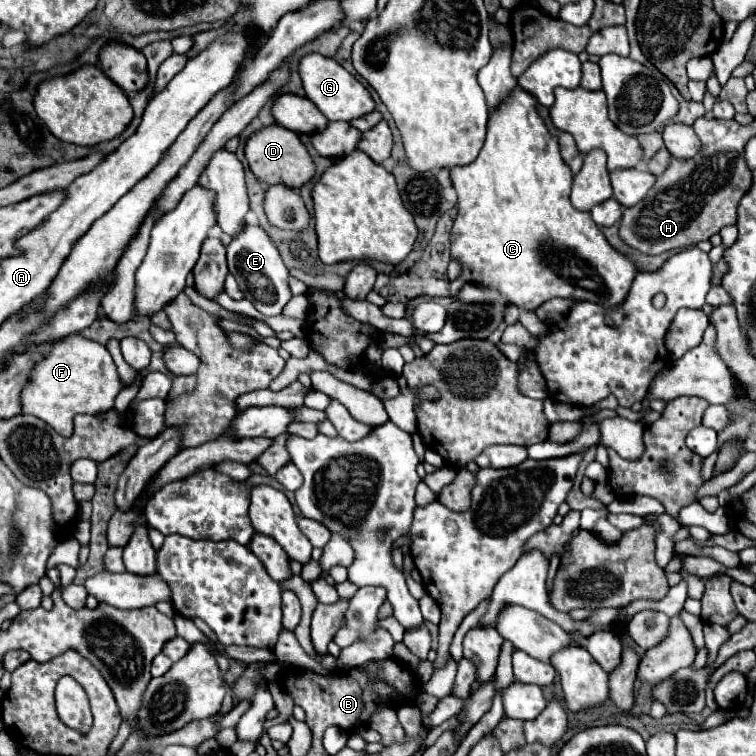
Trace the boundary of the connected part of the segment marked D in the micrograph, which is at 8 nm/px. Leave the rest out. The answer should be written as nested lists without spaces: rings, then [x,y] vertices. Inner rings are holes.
[[[269,125],[265,129],[255,131],[245,143],[245,157],[249,161],[253,175],[265,185],[285,183],[287,187],[299,189],[303,183],[307,183],[315,175],[313,159],[307,153],[305,145],[299,141],[297,133],[293,133],[281,125]]]

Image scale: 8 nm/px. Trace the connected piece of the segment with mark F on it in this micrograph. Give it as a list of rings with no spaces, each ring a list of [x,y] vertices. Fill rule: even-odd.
[[[69,335],[53,345],[53,349],[31,369],[21,391],[21,413],[37,417],[51,425],[59,435],[69,437],[77,413],[99,415],[111,411],[121,389],[123,385],[107,347],[81,335]]]

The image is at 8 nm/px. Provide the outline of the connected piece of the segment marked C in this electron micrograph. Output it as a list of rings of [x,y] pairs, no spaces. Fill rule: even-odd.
[[[517,87],[499,109],[489,113],[487,139],[479,157],[469,165],[451,169],[451,181],[459,197],[459,213],[451,229],[451,259],[461,263],[461,273],[451,283],[449,297],[455,297],[463,283],[472,281],[497,287],[519,309],[527,311],[537,309],[553,297],[591,301],[601,305],[605,311],[619,309],[641,269],[631,257],[609,245],[589,213],[577,211],[571,205],[569,193],[573,173],[561,159],[557,139],[549,135],[543,119],[535,111],[535,105],[537,101]]]

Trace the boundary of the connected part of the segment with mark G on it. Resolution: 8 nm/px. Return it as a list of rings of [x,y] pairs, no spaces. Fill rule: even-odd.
[[[307,53],[299,59],[299,77],[303,81],[305,97],[315,103],[315,107],[329,119],[329,121],[351,121],[363,117],[375,109],[375,103],[369,91],[337,61],[323,57],[321,53]]]

